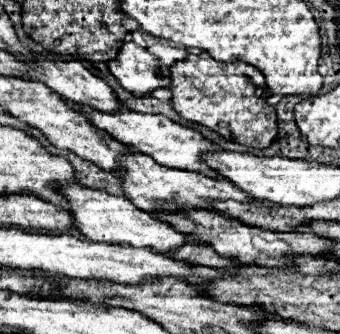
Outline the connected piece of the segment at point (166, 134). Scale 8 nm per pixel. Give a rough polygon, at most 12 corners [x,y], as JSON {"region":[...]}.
{"region":[[82,110],[100,130],[168,168],[220,180],[218,146],[160,114]]}

